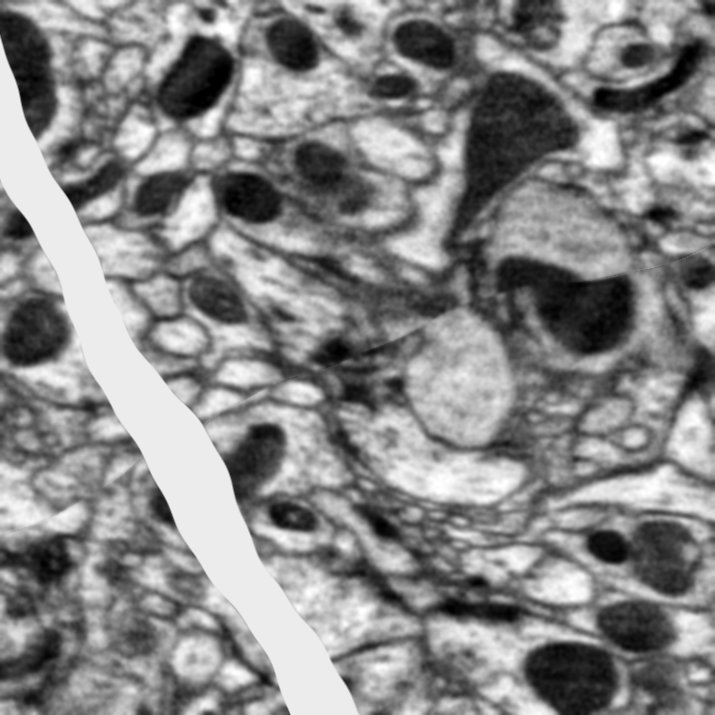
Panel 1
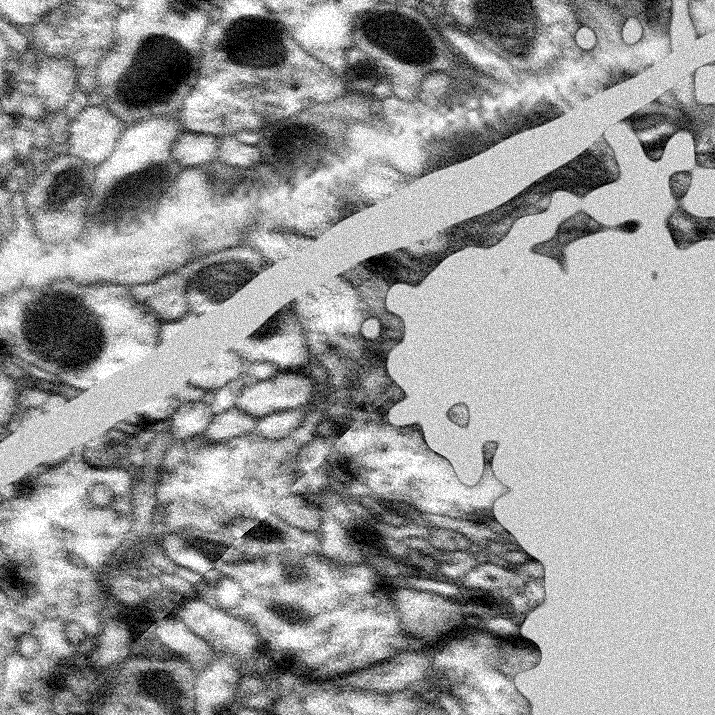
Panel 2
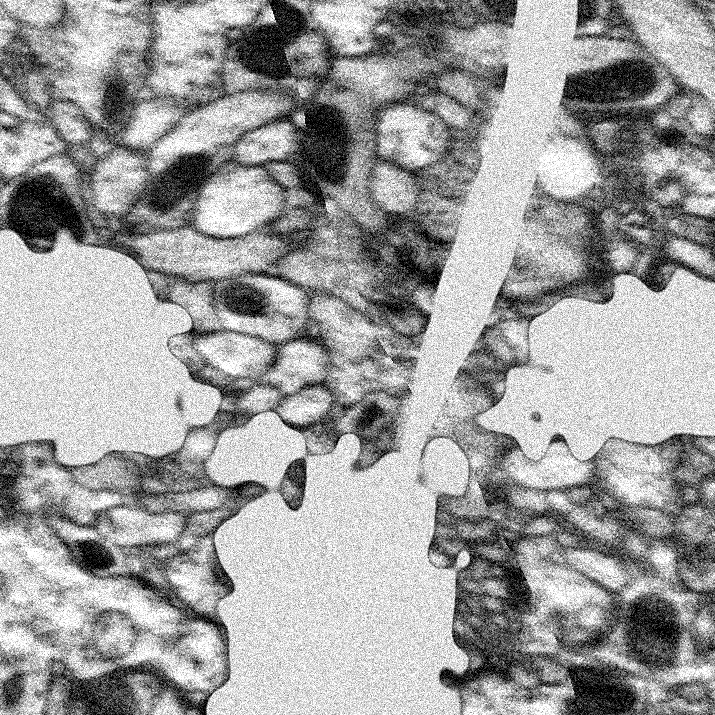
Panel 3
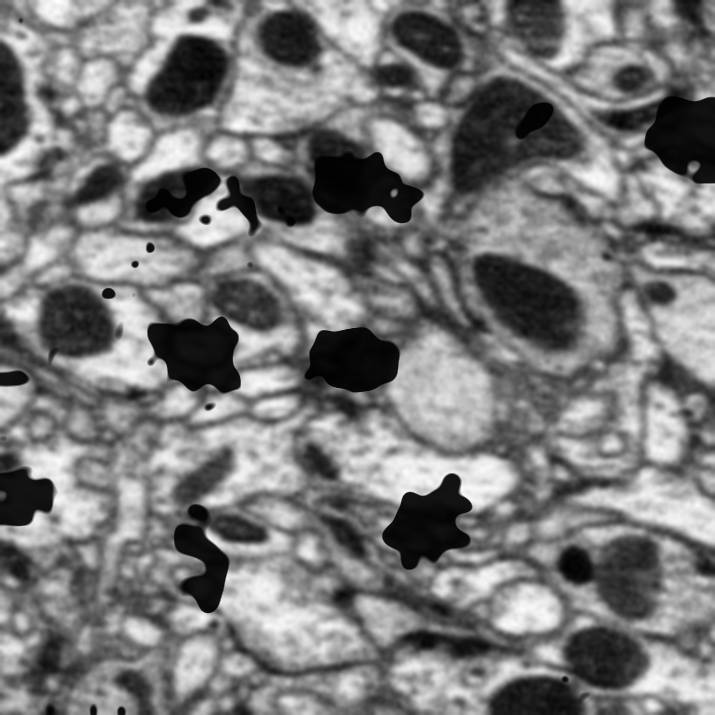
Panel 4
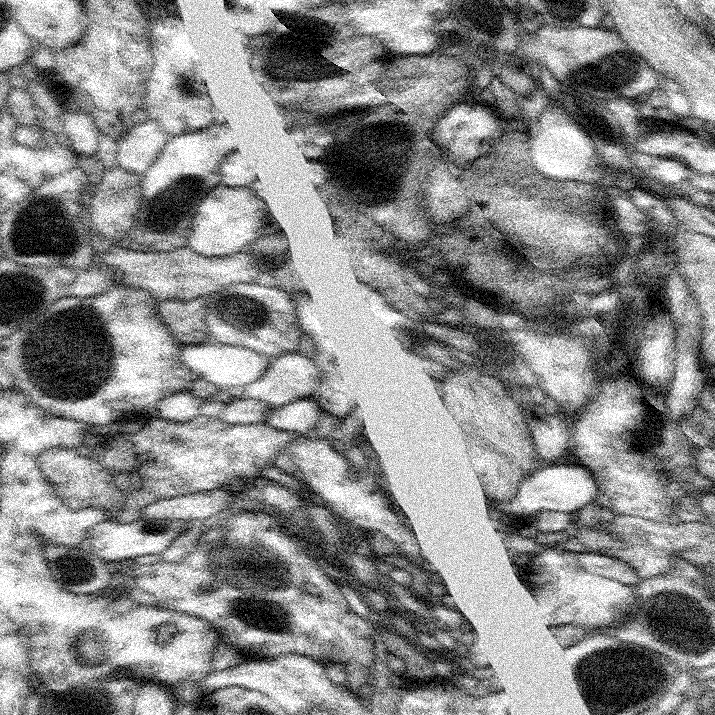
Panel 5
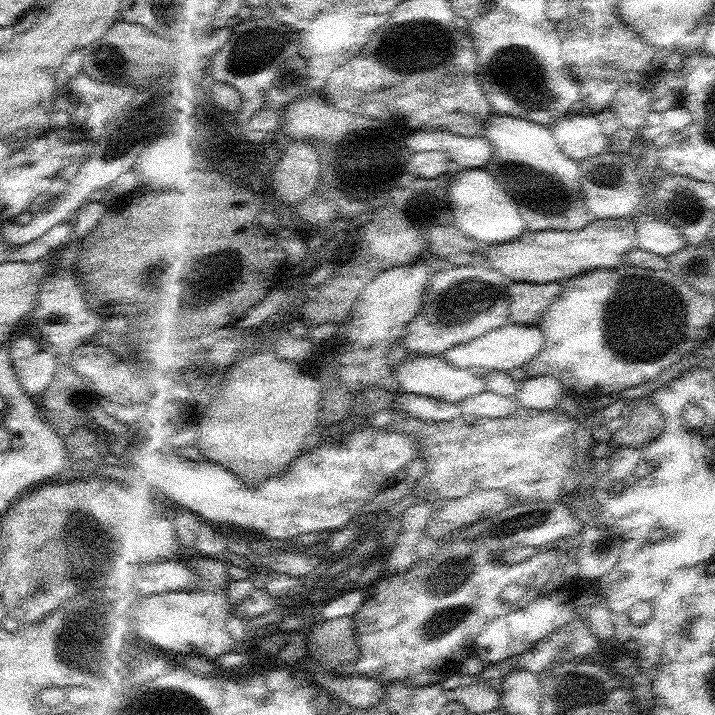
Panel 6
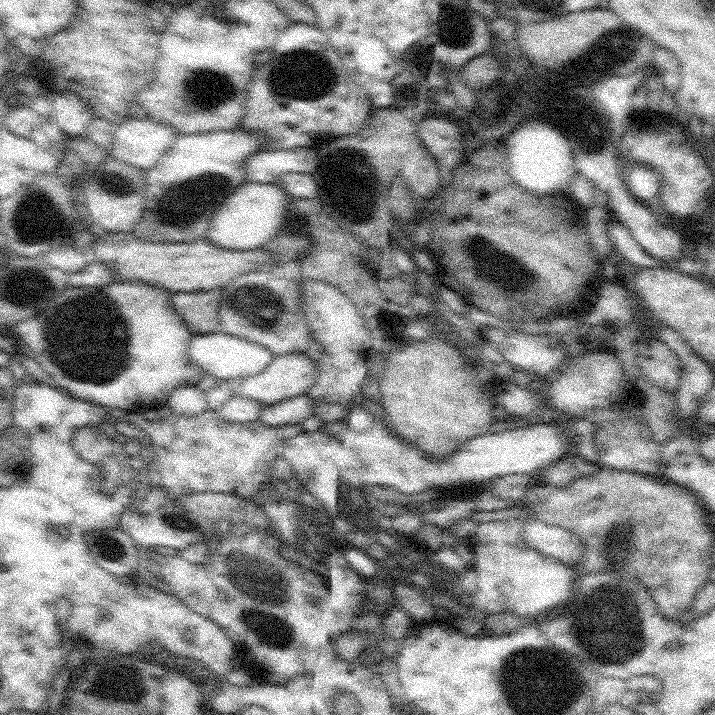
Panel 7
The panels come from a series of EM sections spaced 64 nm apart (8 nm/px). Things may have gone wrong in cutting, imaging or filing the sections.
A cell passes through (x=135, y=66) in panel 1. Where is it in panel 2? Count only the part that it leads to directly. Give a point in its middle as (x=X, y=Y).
(x=57, y=80)

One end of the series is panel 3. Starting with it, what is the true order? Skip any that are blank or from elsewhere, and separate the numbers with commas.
3, 5, 7, 6, 2, 4, 1

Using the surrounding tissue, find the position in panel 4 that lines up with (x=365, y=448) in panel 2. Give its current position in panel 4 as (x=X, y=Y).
(x=347, y=449)

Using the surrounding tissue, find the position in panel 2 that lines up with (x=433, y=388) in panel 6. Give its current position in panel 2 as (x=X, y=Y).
(x=284, y=398)

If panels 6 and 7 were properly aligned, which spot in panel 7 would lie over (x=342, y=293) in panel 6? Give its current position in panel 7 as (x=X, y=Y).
(x=370, y=309)

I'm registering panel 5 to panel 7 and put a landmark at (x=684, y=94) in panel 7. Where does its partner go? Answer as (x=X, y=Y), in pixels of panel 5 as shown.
(x=692, y=110)

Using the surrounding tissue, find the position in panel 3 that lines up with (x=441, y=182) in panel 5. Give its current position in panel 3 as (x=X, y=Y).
(x=382, y=166)

